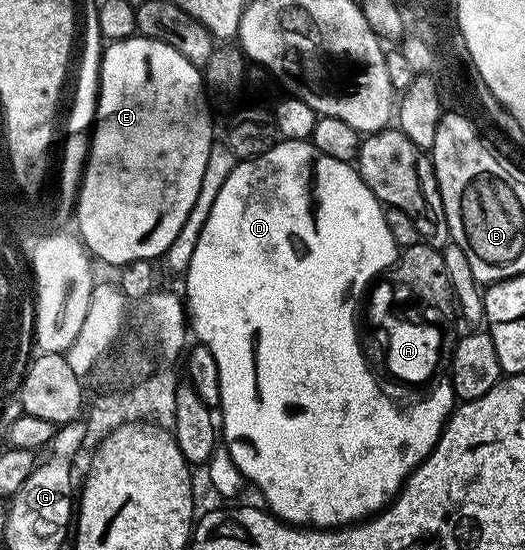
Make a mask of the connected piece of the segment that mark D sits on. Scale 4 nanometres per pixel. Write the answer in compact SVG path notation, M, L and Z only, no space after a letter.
M304 139L274 142L263 154L253 159L242 159L236 165L238 167L222 181L221 188L209 207L209 216L203 219L198 244L195 245L189 268L183 274L183 302L188 326L192 334L193 331L197 334L196 342L213 354L215 365L219 369L219 435L231 461L235 461L246 481L259 487L265 498L266 508L281 522L308 525L313 529L348 527L350 523L362 522L377 512L384 511L401 490L400 478L373 479L373 463L381 463L385 471L394 467L401 471L402 476L412 475L417 466L432 453L433 446L445 429L446 421L453 413L453 384L448 378L438 378L428 388L429 396L406 411L400 411L383 392L377 391L379 380L365 357L362 342L359 339L357 341L357 302L360 301L369 279L378 278L377 271L388 272L396 264L399 248L391 237L391 229L387 229L385 207L377 200L375 193L367 189L356 166L335 161L335 157L327 157L327 153L319 153L312 141Z

